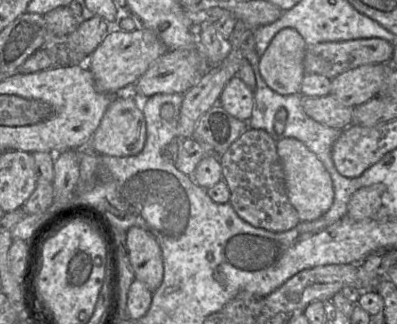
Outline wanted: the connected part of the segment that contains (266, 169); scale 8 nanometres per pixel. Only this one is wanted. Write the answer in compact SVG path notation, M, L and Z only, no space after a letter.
M248 128L224 154L217 157L222 167L222 180L230 190L229 203L237 215L254 227L284 232L294 228L300 218L287 196L276 144L265 130Z

